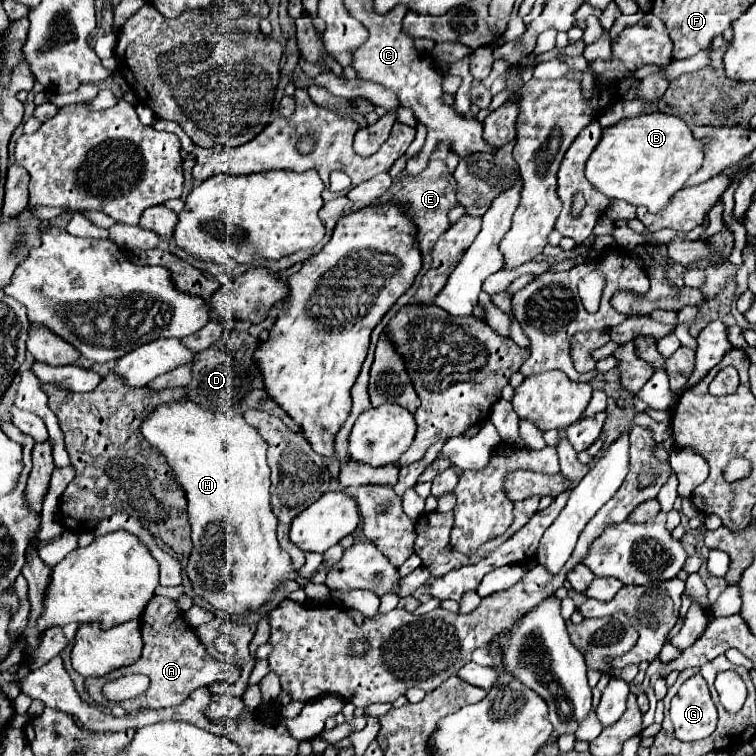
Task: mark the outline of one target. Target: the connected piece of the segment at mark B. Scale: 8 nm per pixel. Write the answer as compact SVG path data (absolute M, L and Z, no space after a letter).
M655 111L631 119L621 119L617 125L603 129L603 137L587 161L585 177L609 199L623 199L635 207L643 205L651 213L657 213L665 209L665 205L669 205L673 195L681 191L685 187L685 181L703 165L707 143L709 141L695 139L689 125L677 115L665 115L661 111Z

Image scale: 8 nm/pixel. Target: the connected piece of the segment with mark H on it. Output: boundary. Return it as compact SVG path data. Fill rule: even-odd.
M189 397L161 403L143 419L141 433L147 443L167 459L173 479L179 481L189 501L193 551L189 555L187 575L193 583L195 595L201 595L215 609L223 609L229 617L247 613L269 601L275 587L285 579L293 579L297 573L293 571L291 557L281 549L281 545L277 545L277 517L271 509L269 495L267 445L261 433L257 433L243 415L213 413Z

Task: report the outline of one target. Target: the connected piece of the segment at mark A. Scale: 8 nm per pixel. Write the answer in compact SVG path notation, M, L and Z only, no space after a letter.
M153 597L153 601L149 601L149 605L145 607L141 615L141 633L143 633L143 653L139 661L135 661L129 667L121 667L119 671L117 669L111 671L111 677L121 677L121 675L137 673L137 671L145 673L151 679L149 691L135 699L115 703L103 699L101 695L103 677L85 679L85 689L89 697L103 709L111 709L114 704L118 704L128 713L132 713L141 708L173 707L173 705L181 705L187 699L187 695L191 695L199 687L209 687L211 683L217 683L217 681L235 683L241 675L241 665L221 663L219 659L207 653L205 645L195 635L195 629L185 621L183 611L177 607L177 601L171 597Z

